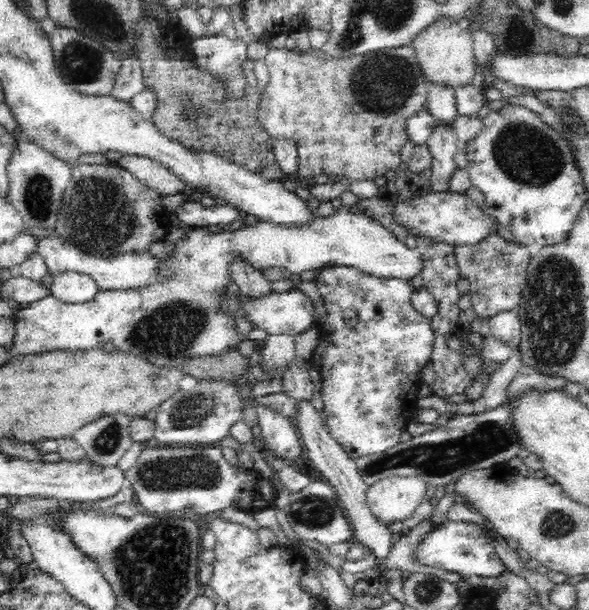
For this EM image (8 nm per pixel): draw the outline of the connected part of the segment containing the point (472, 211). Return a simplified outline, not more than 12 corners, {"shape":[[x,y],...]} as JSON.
{"shape":[[466,194],[393,207],[410,235],[455,246],[506,234]]}

